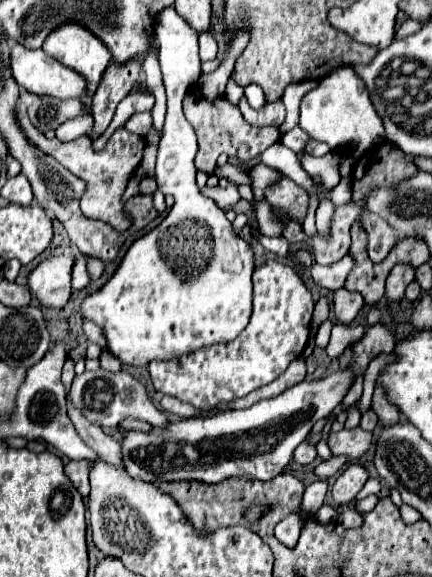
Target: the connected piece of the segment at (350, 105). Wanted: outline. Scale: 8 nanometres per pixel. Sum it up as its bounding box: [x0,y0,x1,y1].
[299,67,385,159]

